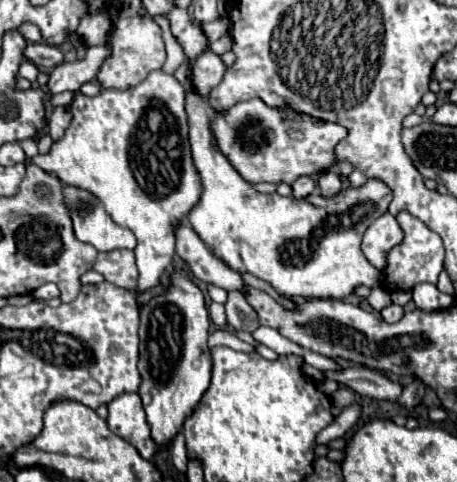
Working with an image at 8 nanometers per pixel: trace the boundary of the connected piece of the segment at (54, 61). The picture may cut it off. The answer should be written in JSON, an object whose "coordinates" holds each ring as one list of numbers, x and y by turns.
{"coordinates":[[29,44,25,48,25,58,31,60,37,66,47,66,47,68,55,68,57,64,63,62,63,50,57,46,49,46,49,44]]}

